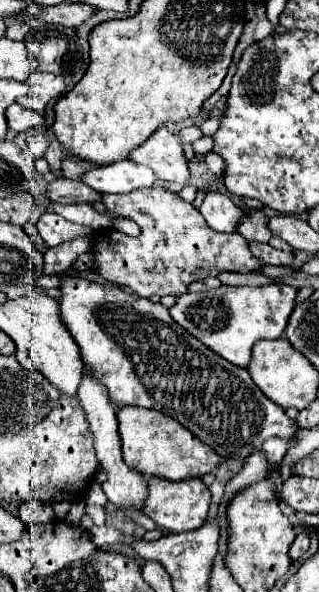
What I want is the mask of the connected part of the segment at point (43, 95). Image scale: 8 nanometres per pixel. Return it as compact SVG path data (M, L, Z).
M34 70L34 74L28 76L26 80L28 84L28 94L22 96L18 102L28 108L28 110L34 110L38 114L44 114L44 108L46 104L52 100L52 98L60 98L64 96L66 92L66 86L64 86L64 80L60 76L54 76L54 74L46 74L46 72L38 72Z

